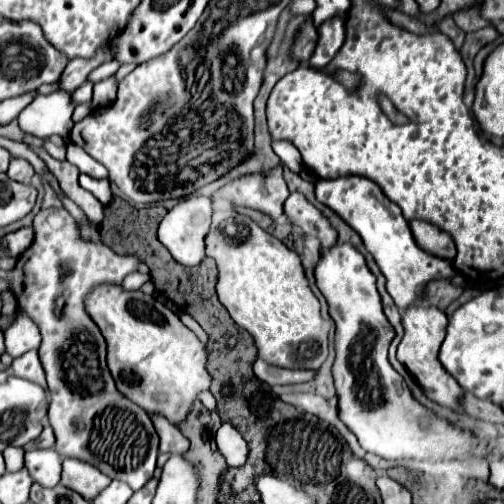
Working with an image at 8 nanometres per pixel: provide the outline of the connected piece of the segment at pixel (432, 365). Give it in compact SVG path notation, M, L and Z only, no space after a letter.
M411 306L405 316L403 316L403 326L405 326L405 336L397 348L397 360L403 362L403 366L415 376L419 386L423 388L425 396L445 408L459 410L461 408L461 398L463 398L463 388L457 384L457 380L443 368L439 362L437 354L445 338L445 328L447 328L447 316L439 308L421 308L421 306Z

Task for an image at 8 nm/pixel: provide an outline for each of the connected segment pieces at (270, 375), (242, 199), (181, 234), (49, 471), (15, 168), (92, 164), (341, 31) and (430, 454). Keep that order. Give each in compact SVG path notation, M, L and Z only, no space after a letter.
M257 358L257 362L253 364L253 372L255 376L265 382L265 384L299 384L299 382L309 382L315 378L315 370L287 370L287 368L279 368L279 366L271 366L267 362L261 362Z
M275 166L261 174L241 176L213 194L213 198L225 198L231 206L243 206L259 210L273 220L283 214L283 202L289 190L281 176L281 166Z
M185 196L173 206L165 218L161 220L159 242L171 252L171 256L183 266L197 266L205 258L205 232L209 232L211 224L211 200L205 196Z
M33 450L25 454L25 468L33 482L41 484L43 488L53 488L59 484L61 478L61 456L51 450Z
M13 158L11 164L9 164L9 170L7 170L7 176L11 180L21 182L21 184L29 184L33 174L35 174L33 166L27 160L23 160L23 158Z
M67 144L67 160L79 168L79 172L91 176L91 178L107 178L109 172L103 164L93 160L83 148L77 148L77 144Z
M333 16L317 26L317 44L309 58L311 68L325 68L339 52L345 40L345 22L341 16Z
M335 244L329 252L323 252L315 268L315 278L337 328L333 378L339 398L339 416L357 436L361 448L385 460L443 460L473 454L477 438L417 404L407 384L389 364L387 348L395 330L381 310L377 278L367 268L363 254L351 244Z

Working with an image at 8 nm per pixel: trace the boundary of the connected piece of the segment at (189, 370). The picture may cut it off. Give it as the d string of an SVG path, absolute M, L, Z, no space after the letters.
M99 284L87 294L85 312L107 340L107 366L117 390L145 412L157 412L173 424L185 420L193 398L211 384L205 372L205 344L181 324L175 312L141 290L129 292L117 284Z

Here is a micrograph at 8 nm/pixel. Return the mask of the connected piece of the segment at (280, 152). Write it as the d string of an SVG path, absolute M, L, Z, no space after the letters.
M273 142L273 150L275 150L275 154L281 158L281 162L287 168L291 168L293 172L301 172L303 170L301 156L289 142Z

